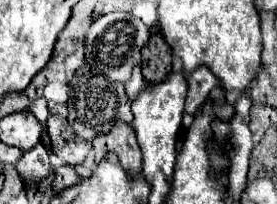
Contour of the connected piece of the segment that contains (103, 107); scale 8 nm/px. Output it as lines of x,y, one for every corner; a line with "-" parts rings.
81,68
69,82
71,92
69,92
69,124
73,126
73,130
77,132
77,136
81,136
81,140
91,142
93,136
105,134
109,132
109,128
113,128
115,120
125,120
125,124
133,122
133,114
131,114
131,102
125,94
123,86
111,84
107,80
95,80
89,74
89,68

